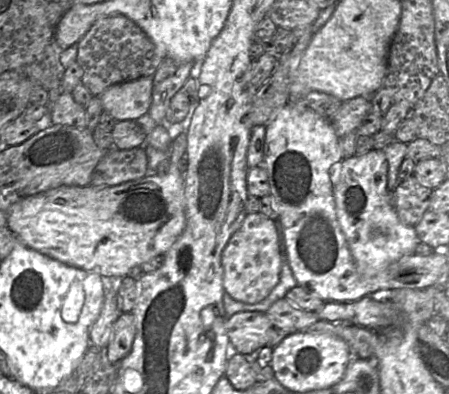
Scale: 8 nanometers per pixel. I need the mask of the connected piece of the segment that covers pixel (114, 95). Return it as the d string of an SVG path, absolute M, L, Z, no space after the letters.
M143 76L109 86L99 97L115 120L135 120L148 113L152 100L153 76Z

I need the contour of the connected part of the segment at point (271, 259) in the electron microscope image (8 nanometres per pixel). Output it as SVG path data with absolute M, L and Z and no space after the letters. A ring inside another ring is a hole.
M261 213L247 214L225 246L221 264L223 288L234 300L246 304L264 300L279 282L281 273L281 256L274 221Z

